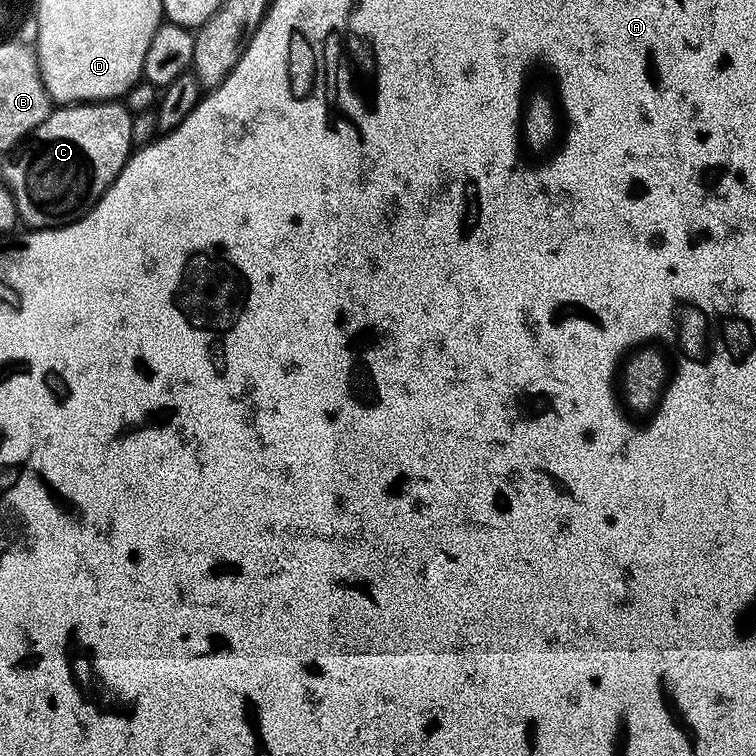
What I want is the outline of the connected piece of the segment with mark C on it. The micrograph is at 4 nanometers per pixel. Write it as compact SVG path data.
M98 100L95 104L53 107L46 122L35 128L27 143L19 149L20 157L5 166L2 182L10 190L10 194L14 194L18 214L25 225L29 224L29 229L60 228L63 224L79 220L100 201L104 191L116 181L116 176L123 170L124 163L134 151L133 113L127 112L122 105L123 103L115 100Z

